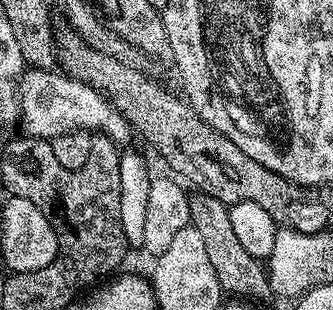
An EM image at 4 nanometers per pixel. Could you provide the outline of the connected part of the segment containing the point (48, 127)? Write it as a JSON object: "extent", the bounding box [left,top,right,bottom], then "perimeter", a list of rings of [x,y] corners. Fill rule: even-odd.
{"extent":[18,68,130,142],"perimeter":[[[32,68],[25,71],[18,85],[18,124],[27,135],[51,142],[56,136],[77,130],[99,130],[115,142],[130,133],[130,125],[113,108],[105,93],[94,90],[81,80],[74,80],[60,70]]]}

